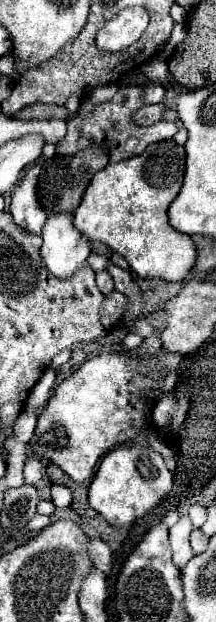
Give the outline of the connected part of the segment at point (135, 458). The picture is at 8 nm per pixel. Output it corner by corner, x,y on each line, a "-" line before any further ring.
121,445
101,459
89,485
89,505
113,527
123,527
125,523
131,523
133,519
143,517
149,509
153,509
159,499
171,489
171,485
173,475
167,471
163,455
159,451

